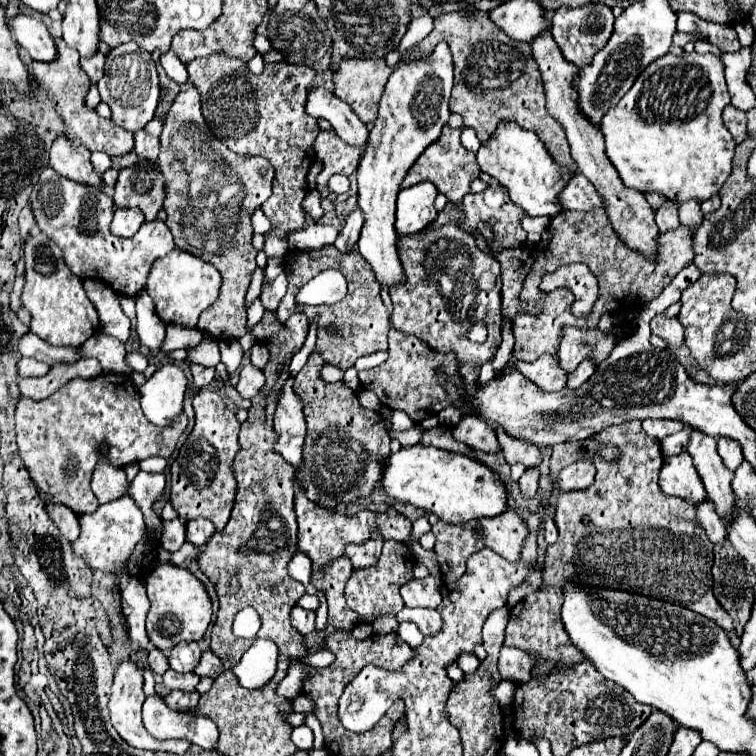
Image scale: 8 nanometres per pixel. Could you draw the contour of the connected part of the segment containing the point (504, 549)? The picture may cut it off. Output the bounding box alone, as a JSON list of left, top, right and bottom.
[432,510,528,582]

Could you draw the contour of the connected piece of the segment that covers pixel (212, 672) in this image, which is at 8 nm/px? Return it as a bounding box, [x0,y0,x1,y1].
[194,650,224,678]

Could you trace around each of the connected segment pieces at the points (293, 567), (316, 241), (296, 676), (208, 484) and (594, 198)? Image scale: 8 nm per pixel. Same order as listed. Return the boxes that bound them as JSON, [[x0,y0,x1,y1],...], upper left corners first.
[[288,552,312,586],[288,222,338,250],[278,664,312,700],[170,390,238,532],[560,174,602,210]]

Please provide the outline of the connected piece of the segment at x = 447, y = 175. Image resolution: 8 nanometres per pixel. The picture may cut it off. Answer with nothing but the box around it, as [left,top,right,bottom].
[400,126,480,204]

